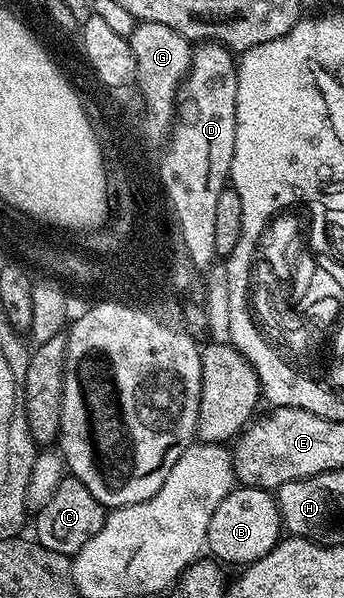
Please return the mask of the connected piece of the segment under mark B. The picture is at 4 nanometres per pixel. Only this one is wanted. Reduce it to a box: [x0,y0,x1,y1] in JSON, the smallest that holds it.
[206,487,281,567]

